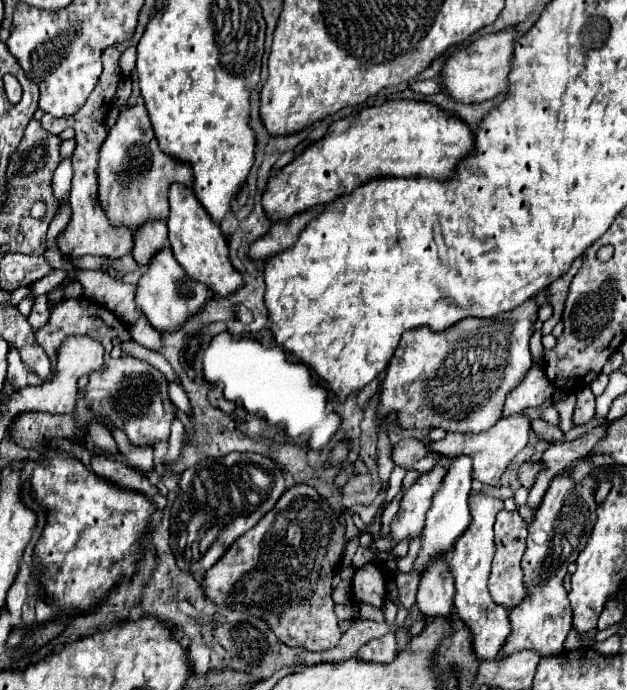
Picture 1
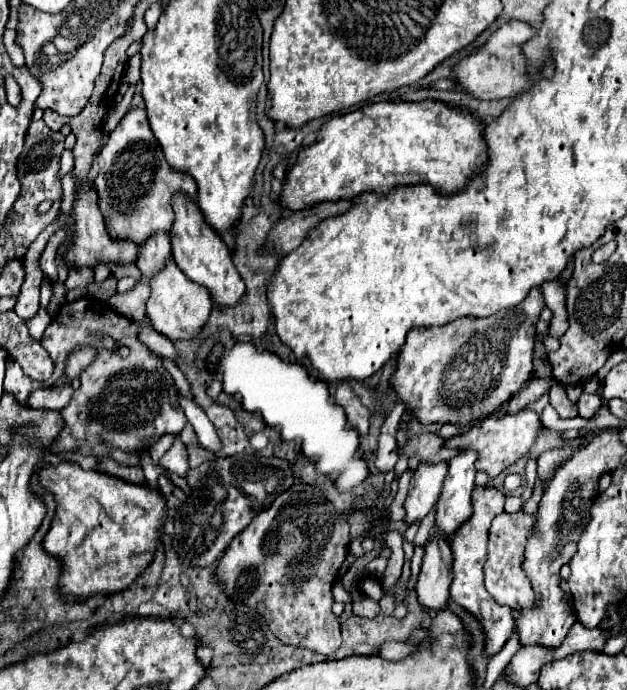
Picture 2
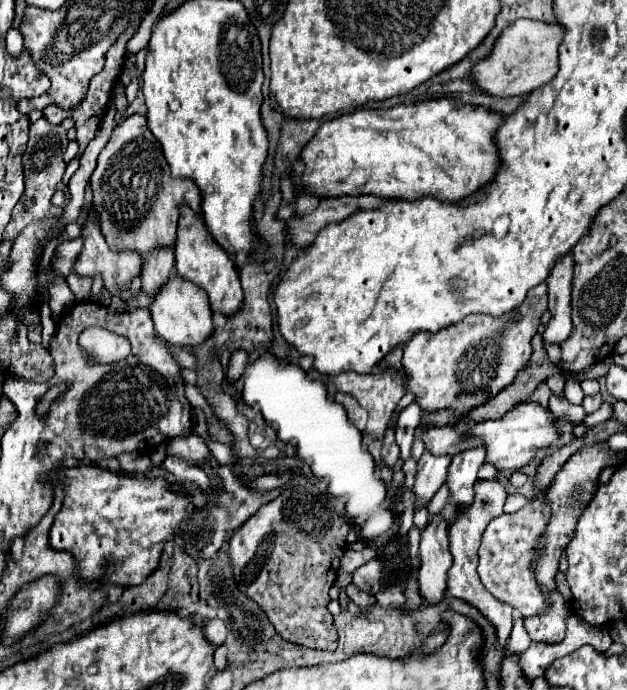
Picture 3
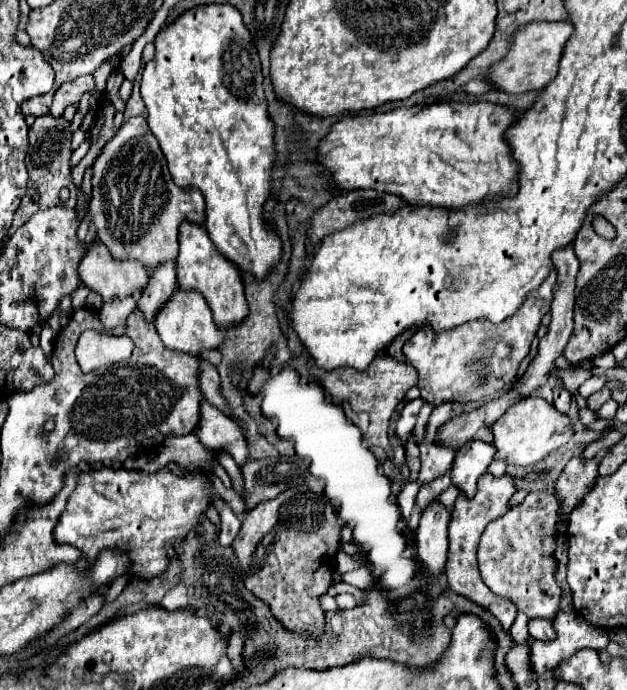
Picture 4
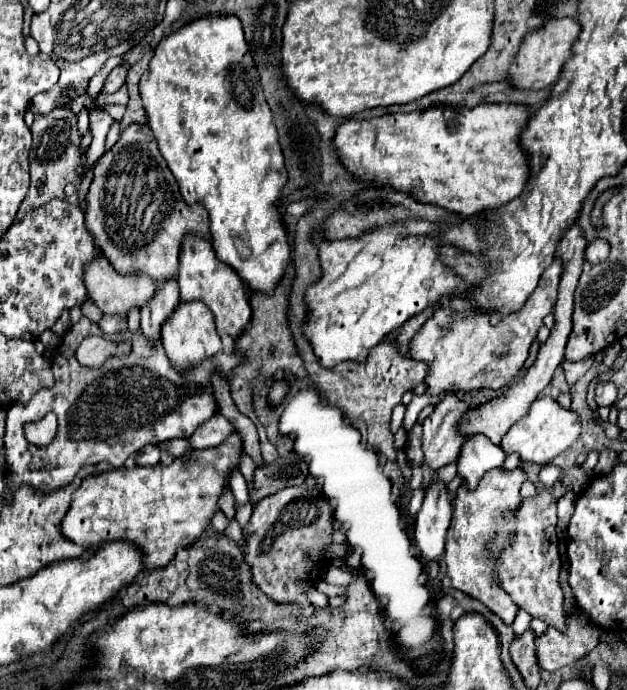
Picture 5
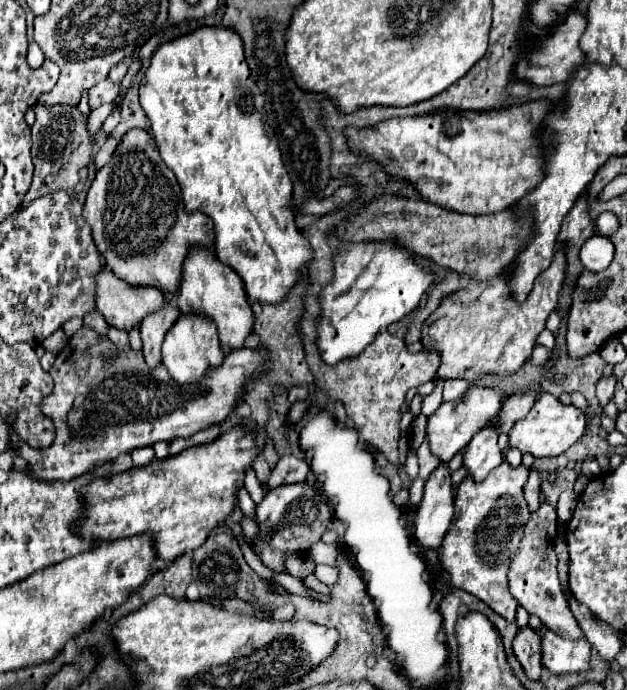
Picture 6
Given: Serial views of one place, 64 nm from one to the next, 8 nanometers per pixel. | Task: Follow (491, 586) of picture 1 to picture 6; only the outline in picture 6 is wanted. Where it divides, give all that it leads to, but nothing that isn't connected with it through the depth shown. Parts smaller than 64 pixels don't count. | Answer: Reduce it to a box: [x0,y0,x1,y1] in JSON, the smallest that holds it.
[508,502,584,640]

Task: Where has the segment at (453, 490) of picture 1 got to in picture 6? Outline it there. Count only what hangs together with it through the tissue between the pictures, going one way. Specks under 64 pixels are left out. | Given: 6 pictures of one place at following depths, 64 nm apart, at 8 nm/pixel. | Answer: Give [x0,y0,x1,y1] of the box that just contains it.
[464,424,502,480]

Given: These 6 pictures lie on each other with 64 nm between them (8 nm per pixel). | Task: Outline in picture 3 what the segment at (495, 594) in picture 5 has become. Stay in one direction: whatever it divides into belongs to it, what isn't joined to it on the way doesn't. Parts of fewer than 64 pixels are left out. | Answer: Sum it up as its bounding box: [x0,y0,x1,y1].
[448,480,512,646]

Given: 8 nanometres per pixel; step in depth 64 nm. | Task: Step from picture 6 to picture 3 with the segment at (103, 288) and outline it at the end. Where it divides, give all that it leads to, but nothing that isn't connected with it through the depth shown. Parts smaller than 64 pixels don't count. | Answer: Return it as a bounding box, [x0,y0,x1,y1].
[74,214,142,294]

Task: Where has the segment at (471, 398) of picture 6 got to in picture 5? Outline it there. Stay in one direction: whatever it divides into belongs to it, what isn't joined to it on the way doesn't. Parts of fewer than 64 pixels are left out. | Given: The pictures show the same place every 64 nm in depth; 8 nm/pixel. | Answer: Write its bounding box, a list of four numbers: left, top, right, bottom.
[422,396,478,468]

